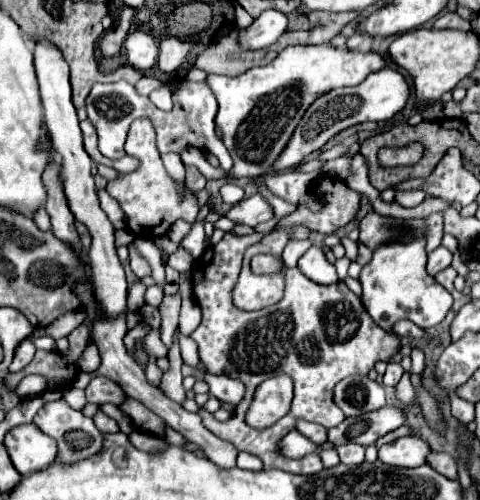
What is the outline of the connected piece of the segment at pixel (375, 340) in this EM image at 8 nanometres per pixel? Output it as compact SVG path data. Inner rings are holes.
M226 233L220 243L210 245L194 261L194 267L192 267L192 295L194 295L194 299L196 299L196 303L198 303L200 311L202 311L202 321L192 331L190 337L198 343L200 361L204 363L208 373L228 375L232 379L240 379L246 385L246 399L242 399L242 403L234 411L234 417L228 419L226 423L216 421L213 414L205 409L198 409L198 415L200 415L204 427L208 427L214 435L234 443L240 451L248 451L248 453L260 457L262 463L264 463L264 469L282 469L282 471L288 471L288 473L294 473L294 475L316 475L318 471L324 469L318 453L310 453L310 455L306 455L302 459L288 459L288 457L284 457L280 453L278 439L282 439L288 431L294 429L294 421L298 417L302 417L306 421L320 423L326 429L330 429L334 425L340 425L344 421L344 413L334 405L334 397L332 397L336 383L346 379L348 375L354 375L354 373L368 375L370 369L378 361L388 363L400 349L400 337L396 333L386 333L384 329L380 329L372 321L372 317L366 311L362 301L342 281L338 281L334 285L318 285L318 283L310 281L298 267L286 269L286 291L284 291L284 297L278 303L274 303L270 307L264 307L260 311L242 311L242 309L238 309L232 303L232 289L236 285L244 253L252 243L262 241L266 235L268 233L252 233L252 235ZM274 373L286 373L286 375L290 375L294 379L292 409L290 409L288 415L284 415L272 427L252 429L244 421L246 411L248 411L250 401L252 401L252 393L266 379L266 375L274 375Z

